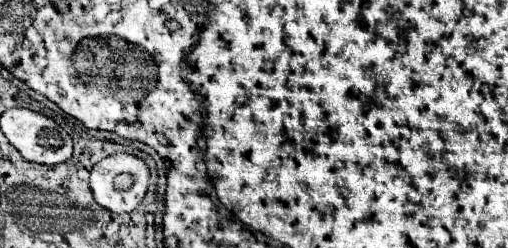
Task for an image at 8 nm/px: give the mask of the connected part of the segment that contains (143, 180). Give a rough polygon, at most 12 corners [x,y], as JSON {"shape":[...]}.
{"shape":[[115,153],[91,169],[95,201],[129,213],[149,189],[149,167]]}

